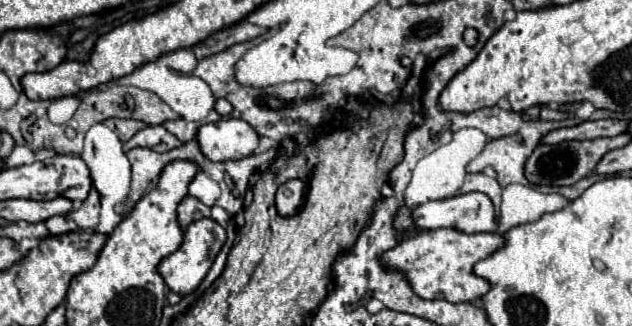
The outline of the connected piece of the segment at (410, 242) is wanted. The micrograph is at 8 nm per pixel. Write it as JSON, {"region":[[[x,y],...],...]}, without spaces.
{"region":[[[422,230],[416,236],[404,238],[394,248],[386,250],[380,260],[388,270],[398,270],[406,276],[412,290],[424,300],[472,302],[488,292],[488,282],[472,274],[472,266],[498,250],[504,244],[502,234],[464,234],[458,230]]]}

